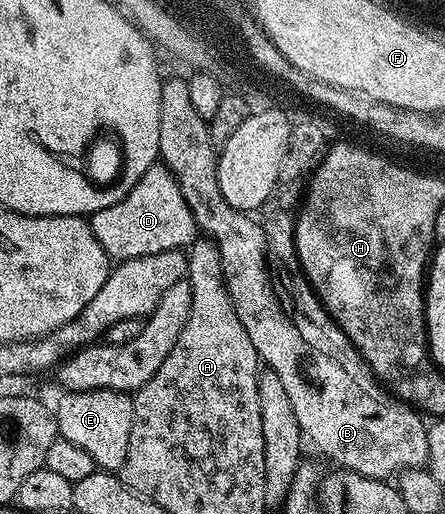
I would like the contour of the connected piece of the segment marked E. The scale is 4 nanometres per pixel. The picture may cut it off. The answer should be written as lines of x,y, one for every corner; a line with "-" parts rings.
109,388
65,391
63,395
54,404
59,439
74,442
74,446
82,446
82,450
94,458
97,469
119,473
122,462
126,462
126,446
130,446
130,426
134,426
133,397
127,392

